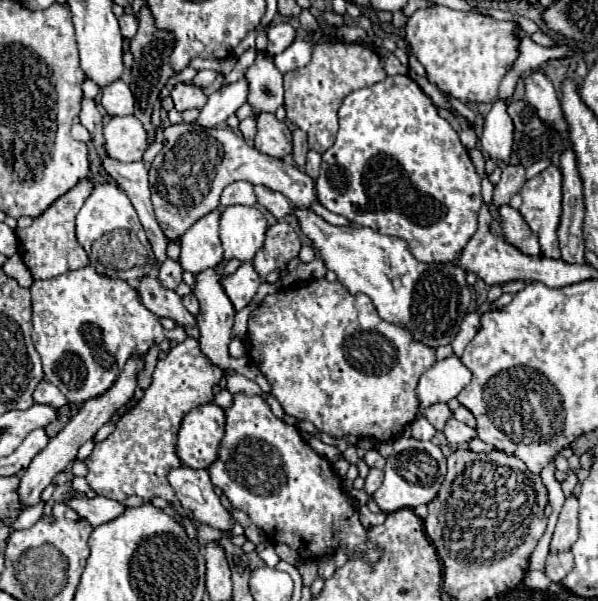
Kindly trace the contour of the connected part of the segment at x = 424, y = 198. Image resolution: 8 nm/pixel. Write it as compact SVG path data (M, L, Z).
M395 74L395 76L387 76L383 82L377 82L373 86L367 86L367 88L359 88L359 90L353 90L351 94L345 96L341 108L339 108L339 132L337 132L337 140L335 144L323 152L323 164L321 164L321 172L315 180L315 186L317 186L317 196L319 196L319 202L335 212L335 214L341 214L345 216L347 220L351 220L353 224L357 226L367 226L367 228L373 228L377 230L379 234L387 234L387 236L393 236L393 238L401 238L407 242L409 246L409 252L419 260L419 262L441 262L441 264L449 264L457 258L457 254L463 250L463 246L469 242L469 238L477 232L477 216L479 216L479 208L483 204L483 198L481 198L481 178L469 158L469 152L467 148L461 144L459 140L459 134L451 128L451 124L441 118L437 114L437 108L435 104L431 102L431 98L417 86L415 80L411 80L409 76L403 76L403 74Z

